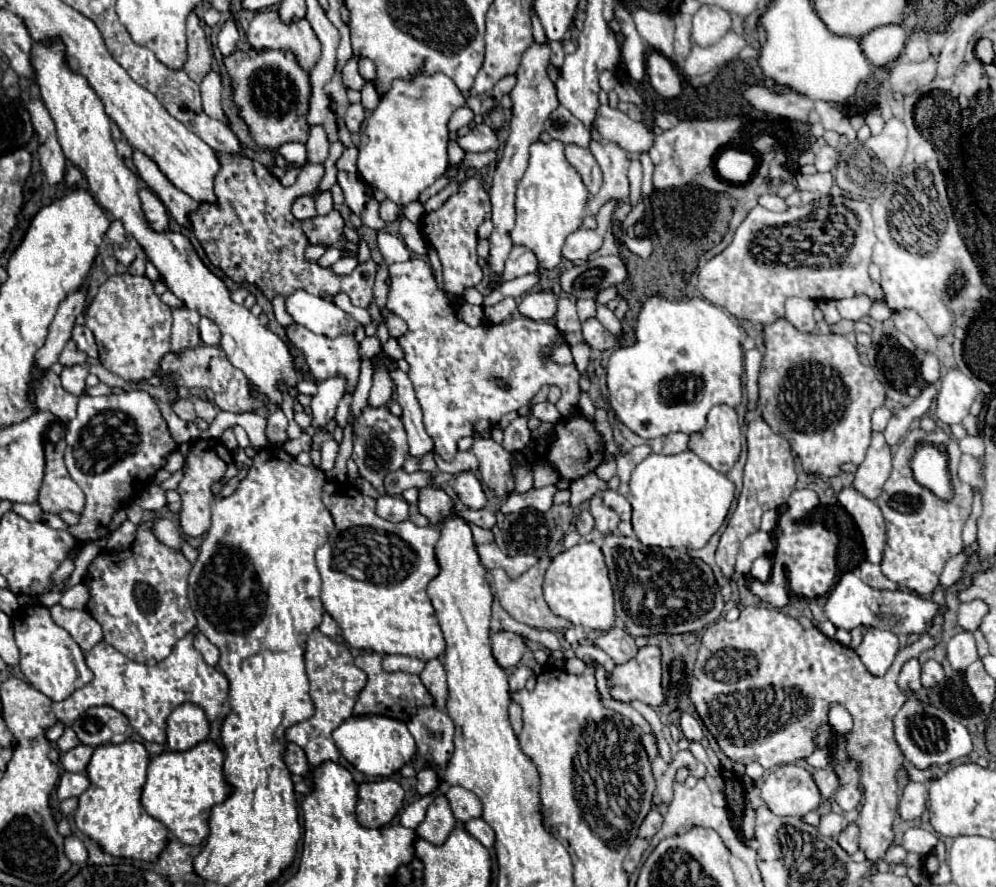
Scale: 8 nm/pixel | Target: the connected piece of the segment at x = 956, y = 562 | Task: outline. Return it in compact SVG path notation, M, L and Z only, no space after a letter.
M973 542L973 544L967 546L967 548L963 548L957 556L953 556L953 558L945 564L945 570L943 570L943 574L941 574L941 586L943 586L943 588L947 588L947 586L951 586L951 584L955 584L955 582L959 580L961 570L963 570L963 564L965 564L965 560L969 558L969 554L973 554L973 552L977 552L977 542Z

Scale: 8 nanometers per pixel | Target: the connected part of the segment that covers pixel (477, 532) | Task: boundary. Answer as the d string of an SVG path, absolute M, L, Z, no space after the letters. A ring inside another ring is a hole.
M471 524L471 530L473 530L473 538L477 544L487 544L487 542L493 542L493 532L491 530L485 530L485 528L479 528L475 524Z

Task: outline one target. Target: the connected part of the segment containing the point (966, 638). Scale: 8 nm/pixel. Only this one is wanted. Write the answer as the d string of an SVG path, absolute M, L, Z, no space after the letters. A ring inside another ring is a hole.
M959 632L947 642L947 660L951 662L951 668L955 672L967 670L967 666L971 662L975 662L977 658L979 656L977 656L977 648L973 644L971 632Z

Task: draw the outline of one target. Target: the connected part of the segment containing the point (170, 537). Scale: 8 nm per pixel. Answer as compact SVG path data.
M165 518L159 520L159 522L153 526L153 532L155 532L155 536L157 536L163 544L167 544L169 548L181 550L183 556L185 556L189 562L195 562L195 558L197 558L197 550L191 548L191 546L181 538L177 526L175 526L171 520L165 520Z

